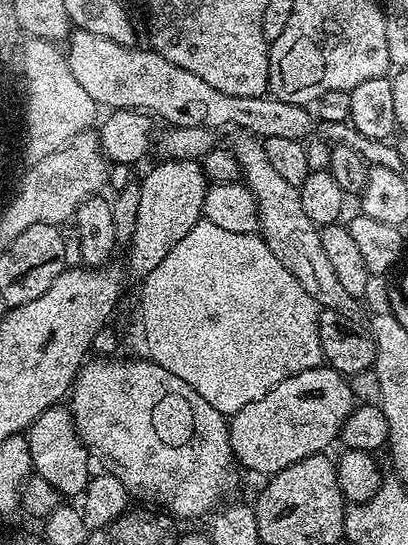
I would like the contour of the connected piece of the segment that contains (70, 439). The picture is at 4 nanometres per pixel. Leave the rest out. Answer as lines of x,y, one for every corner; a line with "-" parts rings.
54,405
45,408
45,412
29,424
27,438
31,449
31,465
35,474
55,485
62,497
69,495
84,496
91,478
89,459
91,452
79,437
77,426
73,424
73,412
68,406

